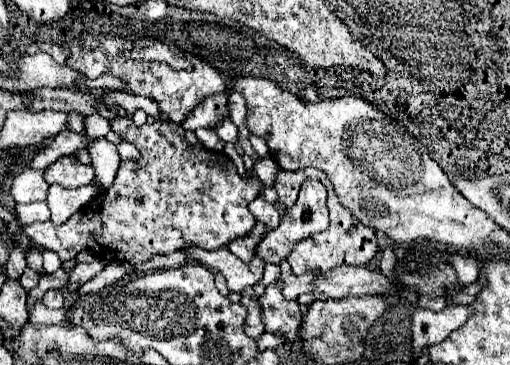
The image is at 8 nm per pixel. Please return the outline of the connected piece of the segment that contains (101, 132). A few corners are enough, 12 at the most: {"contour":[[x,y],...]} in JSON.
{"contour":[[101,114],[85,118],[85,134],[91,140],[105,138],[109,120]]}

